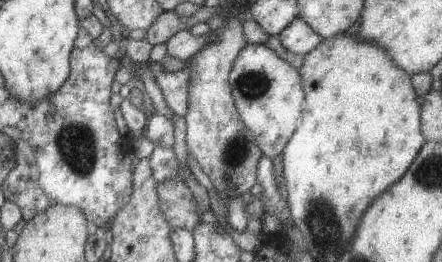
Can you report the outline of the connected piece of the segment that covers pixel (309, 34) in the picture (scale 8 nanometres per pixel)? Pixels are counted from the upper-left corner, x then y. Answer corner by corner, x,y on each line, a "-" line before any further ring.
299,16
292,20
277,37
281,40
284,48
287,48
290,52
303,55
314,50
323,40
323,38

